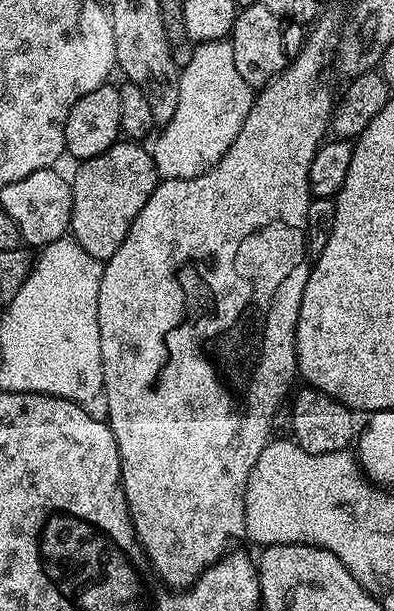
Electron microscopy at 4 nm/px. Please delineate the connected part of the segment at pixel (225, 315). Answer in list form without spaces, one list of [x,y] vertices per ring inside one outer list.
[[[322,16],[317,19],[314,28],[315,30],[311,34],[309,31],[308,37],[303,41],[302,48],[298,51],[298,55],[294,57],[294,61],[282,73],[276,75],[267,86],[261,87],[255,93],[252,108],[244,120],[244,128],[240,128],[240,136],[236,136],[236,140],[232,140],[228,152],[224,152],[221,160],[207,174],[201,174],[195,178],[167,178],[159,181],[157,188],[152,192],[152,196],[148,196],[148,204],[144,204],[144,208],[140,208],[140,216],[136,216],[132,228],[126,233],[126,239],[120,244],[120,248],[111,258],[105,259],[102,268],[100,292],[98,293],[98,323],[100,324],[100,352],[102,353],[102,389],[104,391],[104,399],[106,398],[107,415],[105,414],[105,417],[108,419],[108,425],[114,434],[114,439],[120,452],[120,460],[122,461],[122,487],[124,488],[126,503],[130,509],[130,519],[134,525],[134,534],[138,537],[138,543],[141,544],[142,552],[146,555],[151,567],[157,573],[158,570],[162,573],[163,580],[170,585],[167,586],[170,588],[189,588],[193,586],[198,581],[198,575],[204,573],[212,563],[219,562],[221,558],[226,557],[228,551],[231,549],[232,543],[230,541],[233,538],[239,537],[241,539],[245,535],[248,476],[252,472],[253,466],[256,465],[256,460],[260,460],[260,452],[264,452],[264,448],[272,440],[272,431],[275,429],[273,417],[276,416],[277,410],[287,401],[288,395],[291,393],[290,385],[293,384],[294,378],[296,382],[296,375],[298,374],[296,324],[298,323],[298,313],[300,312],[300,300],[304,296],[304,284],[308,280],[312,269],[311,259],[306,252],[306,217],[308,216],[308,204],[312,197],[310,181],[308,180],[308,168],[312,168],[312,156],[316,156],[316,152],[321,148],[330,130],[330,116],[334,113],[334,103],[336,101],[333,93],[330,95],[326,90],[318,90],[318,77],[325,72],[326,65],[329,62],[331,65],[332,55],[336,50],[336,22],[334,26],[332,19]]]

